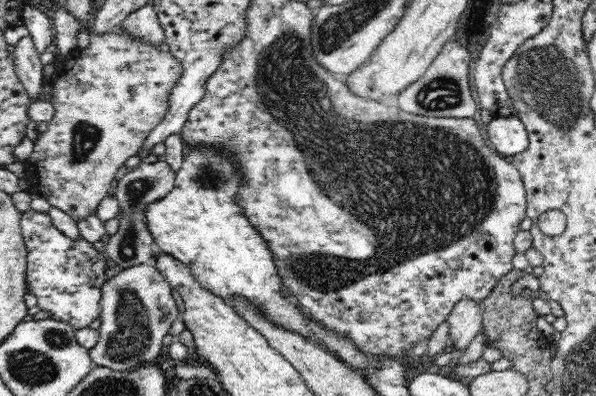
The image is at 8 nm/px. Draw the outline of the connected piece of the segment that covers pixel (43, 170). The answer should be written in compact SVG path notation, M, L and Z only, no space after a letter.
M90 21L84 23L89 33L89 45L77 47L57 65L50 78L53 84L53 118L45 132L38 132L33 152L26 158L25 180L34 192L43 194L51 206L60 208L75 221L96 215L96 206L108 196L111 181L121 174L124 162L135 156L146 136L169 110L169 95L181 78L181 61L173 57L167 43L151 45L143 39L133 39L118 28L111 33L95 33Z

